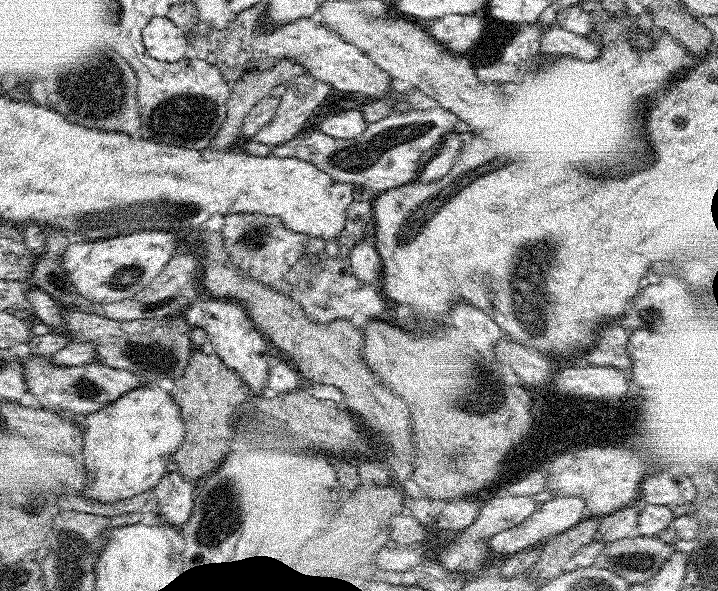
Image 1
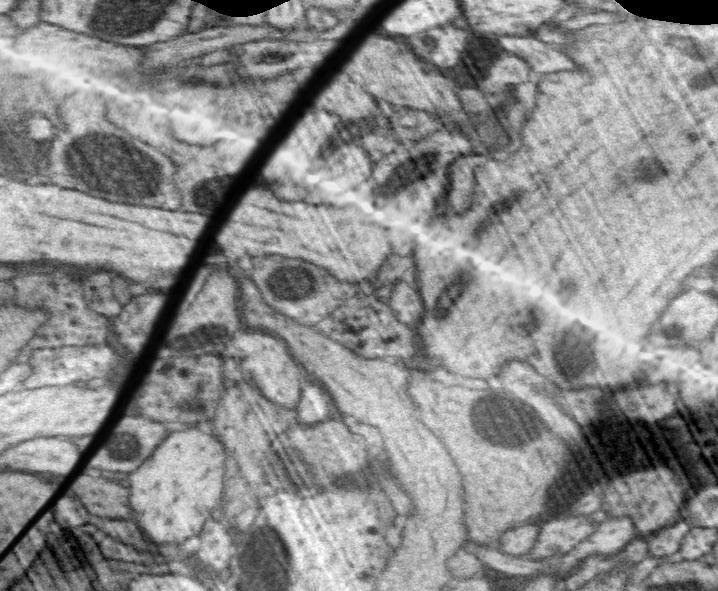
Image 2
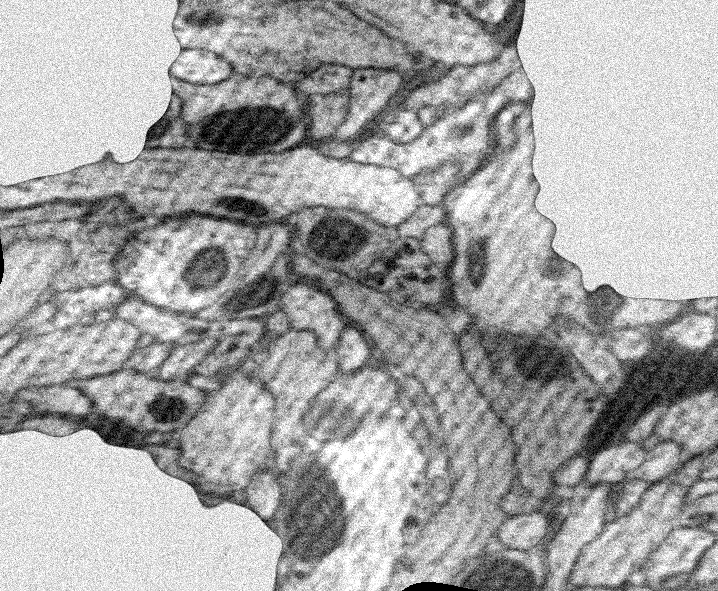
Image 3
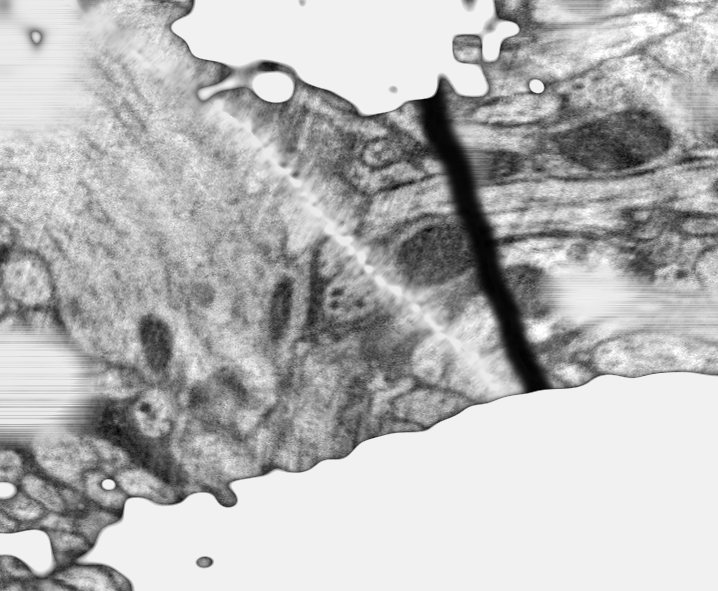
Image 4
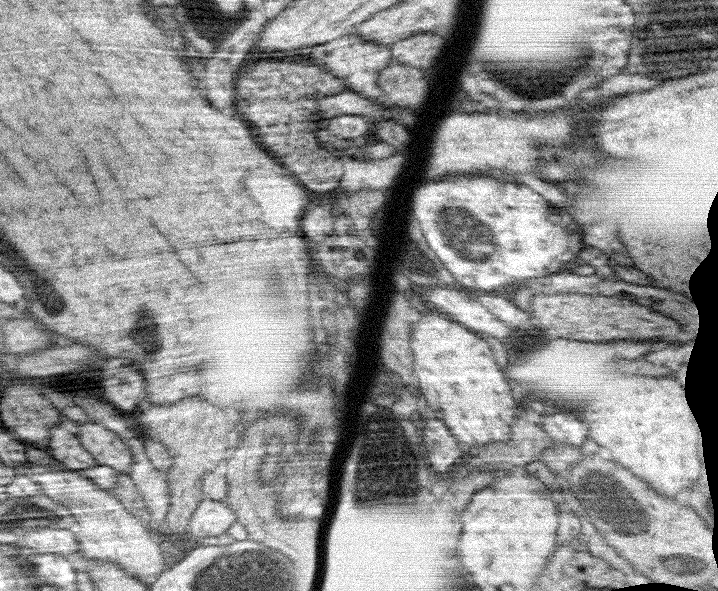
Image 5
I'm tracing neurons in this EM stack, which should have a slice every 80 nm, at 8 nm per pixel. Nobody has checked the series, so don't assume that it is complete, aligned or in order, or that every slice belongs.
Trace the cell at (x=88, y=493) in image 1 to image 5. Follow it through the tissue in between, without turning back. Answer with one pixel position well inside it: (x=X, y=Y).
(x=465, y=390)

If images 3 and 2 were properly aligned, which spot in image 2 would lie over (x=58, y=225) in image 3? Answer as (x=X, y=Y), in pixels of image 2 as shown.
(x=48, y=279)

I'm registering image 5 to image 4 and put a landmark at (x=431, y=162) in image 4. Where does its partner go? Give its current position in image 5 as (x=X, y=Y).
(x=396, y=135)

